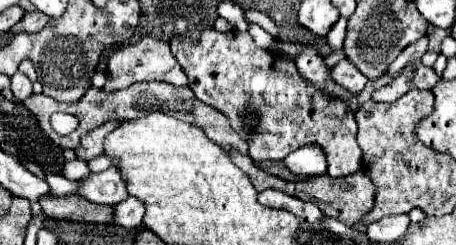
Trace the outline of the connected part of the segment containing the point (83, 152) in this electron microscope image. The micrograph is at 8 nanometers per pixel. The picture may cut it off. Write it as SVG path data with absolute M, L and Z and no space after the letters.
M108 122L108 124L102 124L100 128L94 128L92 132L88 132L88 136L82 136L80 138L80 144L78 148L74 150L76 152L76 158L80 160L90 160L94 156L100 156L102 154L102 142L106 138L106 134L110 134L120 122Z

